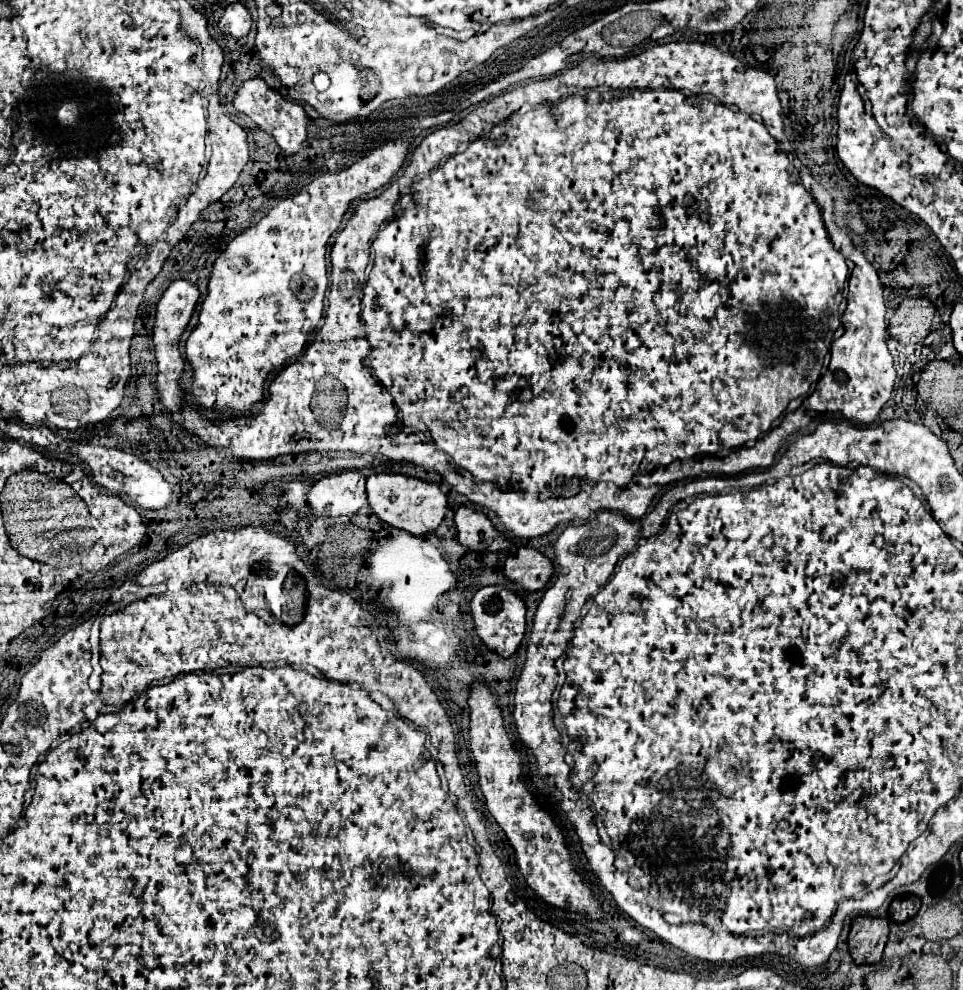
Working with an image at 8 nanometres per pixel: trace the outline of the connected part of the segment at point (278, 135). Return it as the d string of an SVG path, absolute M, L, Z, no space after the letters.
M253 78L247 80L235 94L233 106L247 114L261 130L265 130L267 134L271 134L275 138L275 142L279 144L279 148L283 150L283 154L295 154L299 152L299 148L305 144L307 140L307 114L303 110L301 104L285 100L277 90L269 88L263 80Z

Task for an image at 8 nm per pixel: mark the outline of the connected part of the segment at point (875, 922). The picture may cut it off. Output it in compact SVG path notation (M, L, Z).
M855 918L849 932L849 954L857 964L877 964L889 936L887 918Z

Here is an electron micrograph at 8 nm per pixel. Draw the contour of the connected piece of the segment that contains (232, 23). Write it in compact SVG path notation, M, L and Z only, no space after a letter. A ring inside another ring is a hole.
M235 2L235 4L229 4L225 8L219 24L223 26L223 30L227 34L231 34L237 40L243 40L249 34L249 28L251 28L251 14L243 4Z

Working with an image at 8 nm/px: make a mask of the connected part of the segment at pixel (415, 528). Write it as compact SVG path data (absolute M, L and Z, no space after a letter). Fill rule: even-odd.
M373 474L367 478L367 502L371 510L387 524L407 530L411 534L425 534L435 530L447 510L447 496L437 484L409 478L403 474Z

